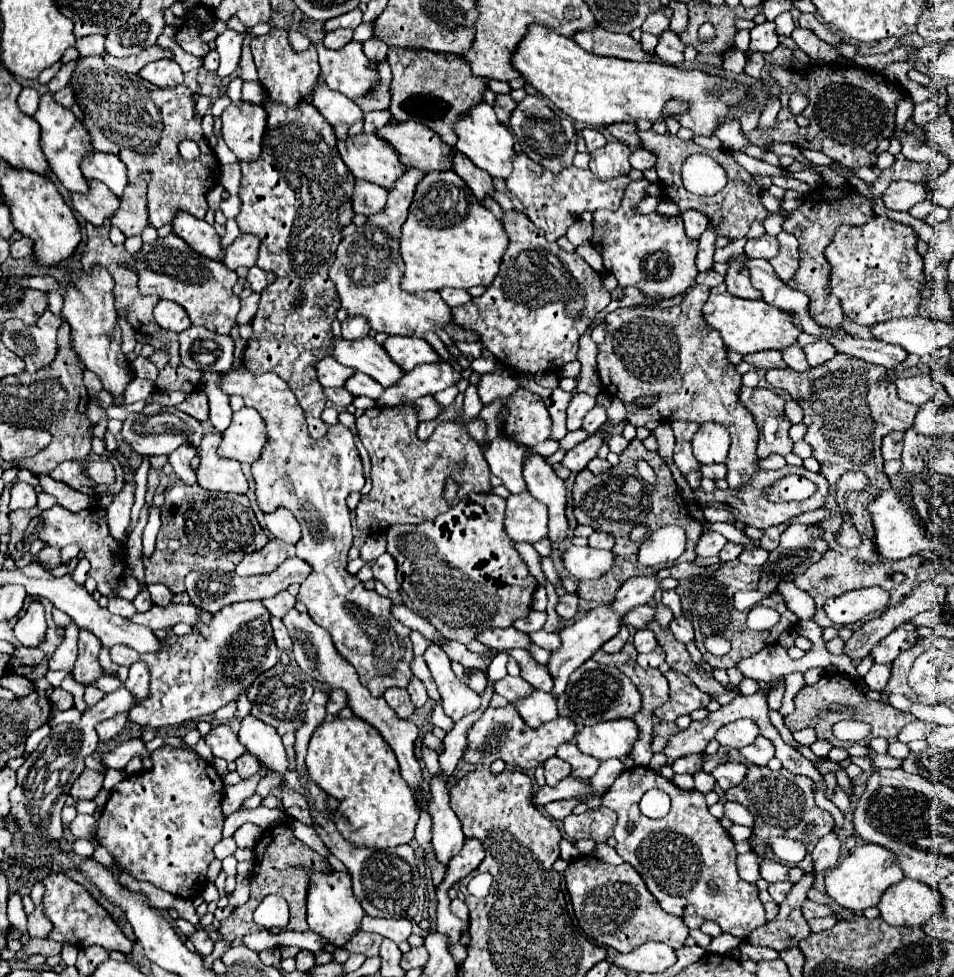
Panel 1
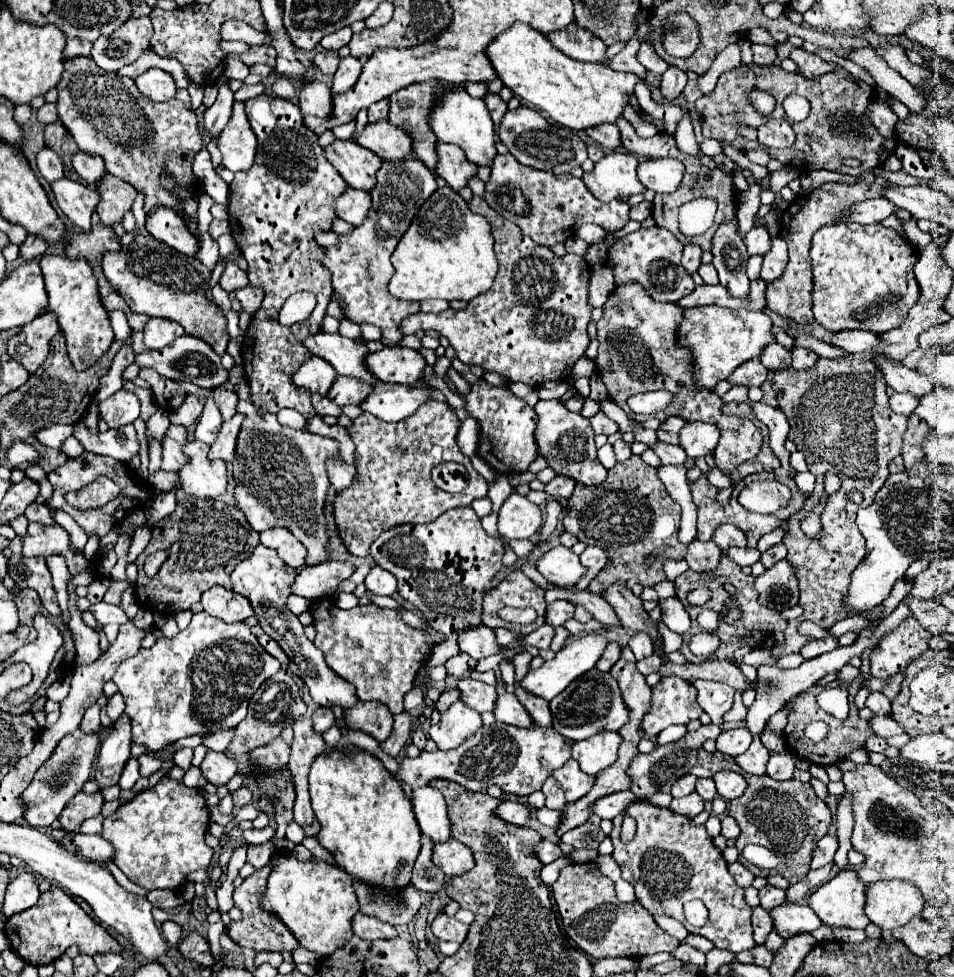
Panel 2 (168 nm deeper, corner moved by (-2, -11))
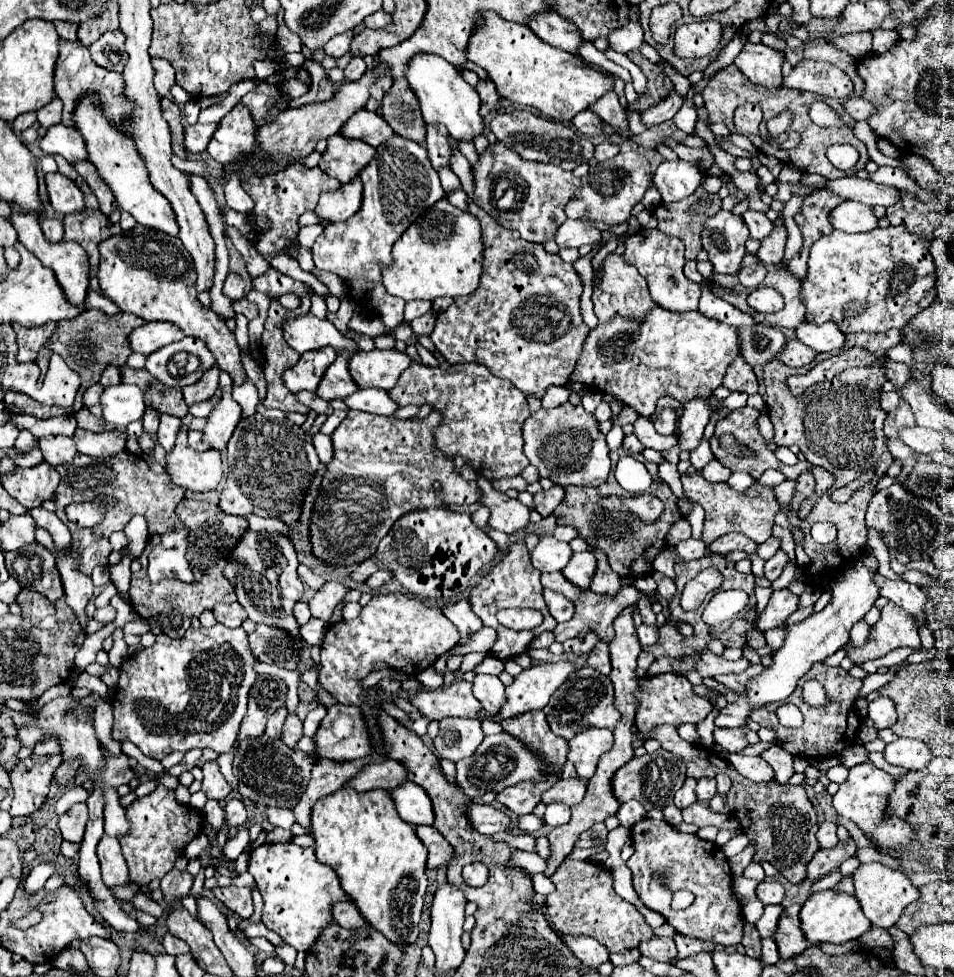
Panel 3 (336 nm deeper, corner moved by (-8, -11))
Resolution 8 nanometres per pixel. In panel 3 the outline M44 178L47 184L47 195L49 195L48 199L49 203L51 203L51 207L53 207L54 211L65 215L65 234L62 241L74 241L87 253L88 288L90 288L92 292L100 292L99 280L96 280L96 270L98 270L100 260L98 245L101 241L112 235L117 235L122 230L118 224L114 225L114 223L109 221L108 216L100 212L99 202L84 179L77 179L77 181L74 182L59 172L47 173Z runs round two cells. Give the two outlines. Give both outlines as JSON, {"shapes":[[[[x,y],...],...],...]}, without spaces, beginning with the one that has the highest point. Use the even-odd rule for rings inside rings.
{"shapes":[[[[59,172],[45,174],[47,195],[54,211],[63,215],[84,210],[84,196],[75,182]]],[[[77,179],[75,185],[81,189],[85,207],[84,210],[65,215],[62,241],[74,241],[84,249],[88,257],[88,288],[92,292],[100,292],[99,280],[96,280],[100,252],[98,245],[106,238],[121,232],[118,224],[114,225],[109,217],[103,215],[99,209],[99,202],[95,194],[89,189],[84,179]]]]}

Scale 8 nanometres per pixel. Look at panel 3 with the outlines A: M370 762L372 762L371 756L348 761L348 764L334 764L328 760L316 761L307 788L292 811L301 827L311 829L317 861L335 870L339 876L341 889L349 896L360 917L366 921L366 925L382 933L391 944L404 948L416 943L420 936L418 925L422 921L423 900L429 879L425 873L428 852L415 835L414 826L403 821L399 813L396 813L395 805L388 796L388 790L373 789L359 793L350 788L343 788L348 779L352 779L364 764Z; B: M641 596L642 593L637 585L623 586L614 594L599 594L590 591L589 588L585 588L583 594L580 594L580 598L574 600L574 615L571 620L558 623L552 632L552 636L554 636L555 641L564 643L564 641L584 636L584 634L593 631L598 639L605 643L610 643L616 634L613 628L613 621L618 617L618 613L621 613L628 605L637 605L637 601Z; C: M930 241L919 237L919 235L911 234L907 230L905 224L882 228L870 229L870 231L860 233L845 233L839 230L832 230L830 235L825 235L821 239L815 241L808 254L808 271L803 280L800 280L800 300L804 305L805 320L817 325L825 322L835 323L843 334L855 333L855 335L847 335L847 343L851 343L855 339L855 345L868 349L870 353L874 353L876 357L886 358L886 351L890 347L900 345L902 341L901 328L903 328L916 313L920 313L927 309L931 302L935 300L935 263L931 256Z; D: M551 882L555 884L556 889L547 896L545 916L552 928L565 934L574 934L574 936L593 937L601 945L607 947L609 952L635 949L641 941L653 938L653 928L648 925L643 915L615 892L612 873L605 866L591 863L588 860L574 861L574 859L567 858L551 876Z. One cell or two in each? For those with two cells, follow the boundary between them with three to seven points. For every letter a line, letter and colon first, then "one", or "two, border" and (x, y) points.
A: two, border (342, 788), (323, 796), (313, 806), (310, 814), (310, 828)
B: one
C: two, border (899, 329), (891, 328), (884, 332), (860, 331), (855, 333)
D: one

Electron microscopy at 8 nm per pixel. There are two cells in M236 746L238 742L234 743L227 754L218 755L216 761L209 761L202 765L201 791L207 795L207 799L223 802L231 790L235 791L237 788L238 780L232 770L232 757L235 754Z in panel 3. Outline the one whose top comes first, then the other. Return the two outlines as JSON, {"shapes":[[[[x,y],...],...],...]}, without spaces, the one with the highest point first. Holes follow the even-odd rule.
{"shapes":[[[[238,742],[234,743],[234,746],[227,754],[218,755],[216,759],[220,773],[223,774],[223,777],[227,780],[227,784],[230,785],[232,791],[235,791],[238,786],[238,780],[236,780],[235,774],[233,774],[232,770],[232,757],[235,754],[236,746],[238,746]]],[[[209,761],[202,765],[203,779],[201,782],[201,791],[207,795],[207,799],[215,799],[215,801],[224,801],[227,795],[231,793],[231,787],[227,784],[227,780],[220,773],[218,763]]]]}

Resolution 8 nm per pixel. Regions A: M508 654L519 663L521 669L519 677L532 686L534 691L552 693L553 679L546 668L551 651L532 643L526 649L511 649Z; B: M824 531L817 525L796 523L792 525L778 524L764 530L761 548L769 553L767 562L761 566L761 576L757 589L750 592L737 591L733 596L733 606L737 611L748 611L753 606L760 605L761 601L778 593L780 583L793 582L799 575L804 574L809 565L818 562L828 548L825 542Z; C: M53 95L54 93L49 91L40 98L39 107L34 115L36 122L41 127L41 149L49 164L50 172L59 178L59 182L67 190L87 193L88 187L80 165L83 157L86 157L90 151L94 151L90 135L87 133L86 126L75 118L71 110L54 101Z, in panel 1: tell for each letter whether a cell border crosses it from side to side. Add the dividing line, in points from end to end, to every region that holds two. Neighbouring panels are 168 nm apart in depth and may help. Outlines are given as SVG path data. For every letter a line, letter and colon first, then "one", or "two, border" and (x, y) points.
A: two, border (526, 648), (538, 662), (545, 665)
B: two, border (788, 525), (780, 535), (776, 547), (768, 552)
C: one

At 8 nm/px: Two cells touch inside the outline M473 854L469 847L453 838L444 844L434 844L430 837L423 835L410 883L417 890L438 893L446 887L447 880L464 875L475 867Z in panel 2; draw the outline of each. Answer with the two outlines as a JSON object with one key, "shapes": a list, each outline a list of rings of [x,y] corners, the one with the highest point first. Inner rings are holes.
{"shapes":[[[[423,835],[421,850],[414,863],[410,881],[417,890],[430,894],[440,892],[447,884],[445,873],[433,863],[433,852],[434,841]]],[[[452,838],[444,844],[434,844],[433,863],[451,880],[475,867],[473,854],[469,847]]]]}

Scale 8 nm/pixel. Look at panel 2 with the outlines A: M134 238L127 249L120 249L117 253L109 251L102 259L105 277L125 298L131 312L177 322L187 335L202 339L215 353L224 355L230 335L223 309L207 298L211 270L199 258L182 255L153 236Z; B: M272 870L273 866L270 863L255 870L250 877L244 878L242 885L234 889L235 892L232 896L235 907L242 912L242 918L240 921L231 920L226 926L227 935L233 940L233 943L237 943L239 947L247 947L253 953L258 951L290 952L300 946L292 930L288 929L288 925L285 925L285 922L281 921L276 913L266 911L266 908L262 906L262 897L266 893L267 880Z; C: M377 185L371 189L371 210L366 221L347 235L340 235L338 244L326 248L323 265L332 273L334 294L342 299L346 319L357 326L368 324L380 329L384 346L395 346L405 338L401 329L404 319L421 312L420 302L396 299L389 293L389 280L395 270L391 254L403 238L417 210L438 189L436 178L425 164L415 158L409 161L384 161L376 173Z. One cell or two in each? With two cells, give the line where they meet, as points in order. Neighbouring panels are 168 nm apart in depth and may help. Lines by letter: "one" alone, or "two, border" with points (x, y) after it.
A: one
B: one
C: one

